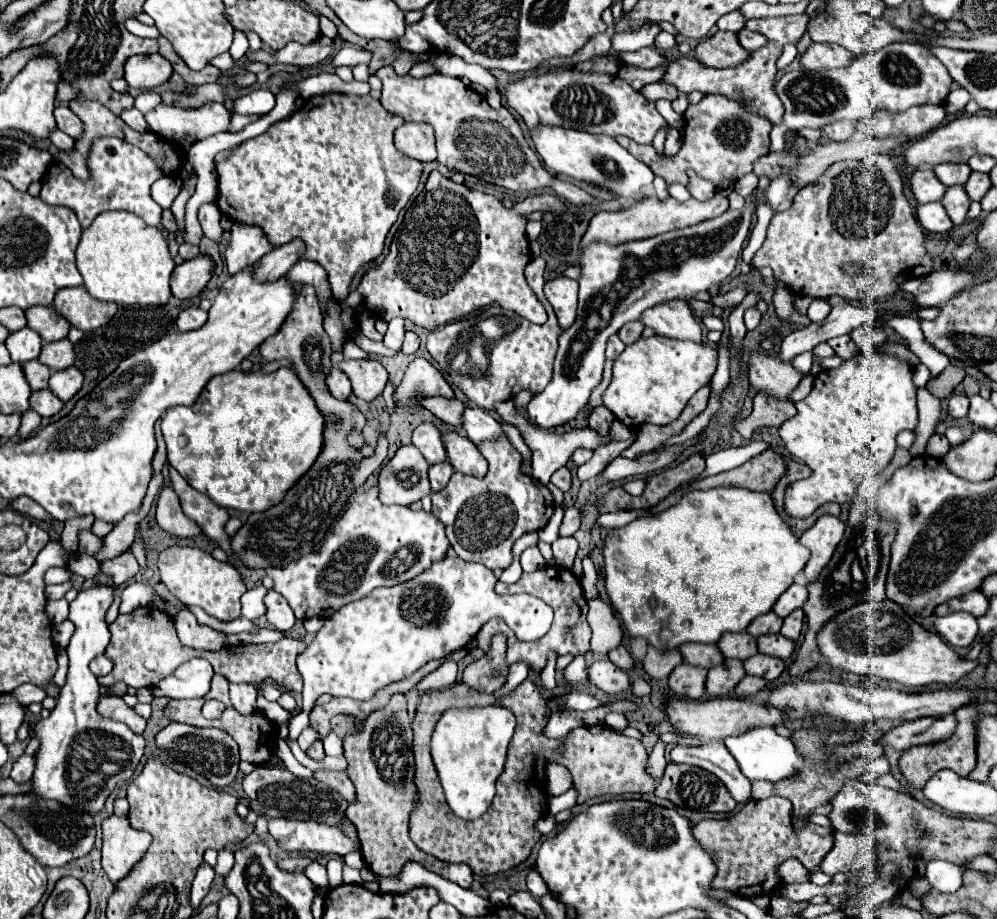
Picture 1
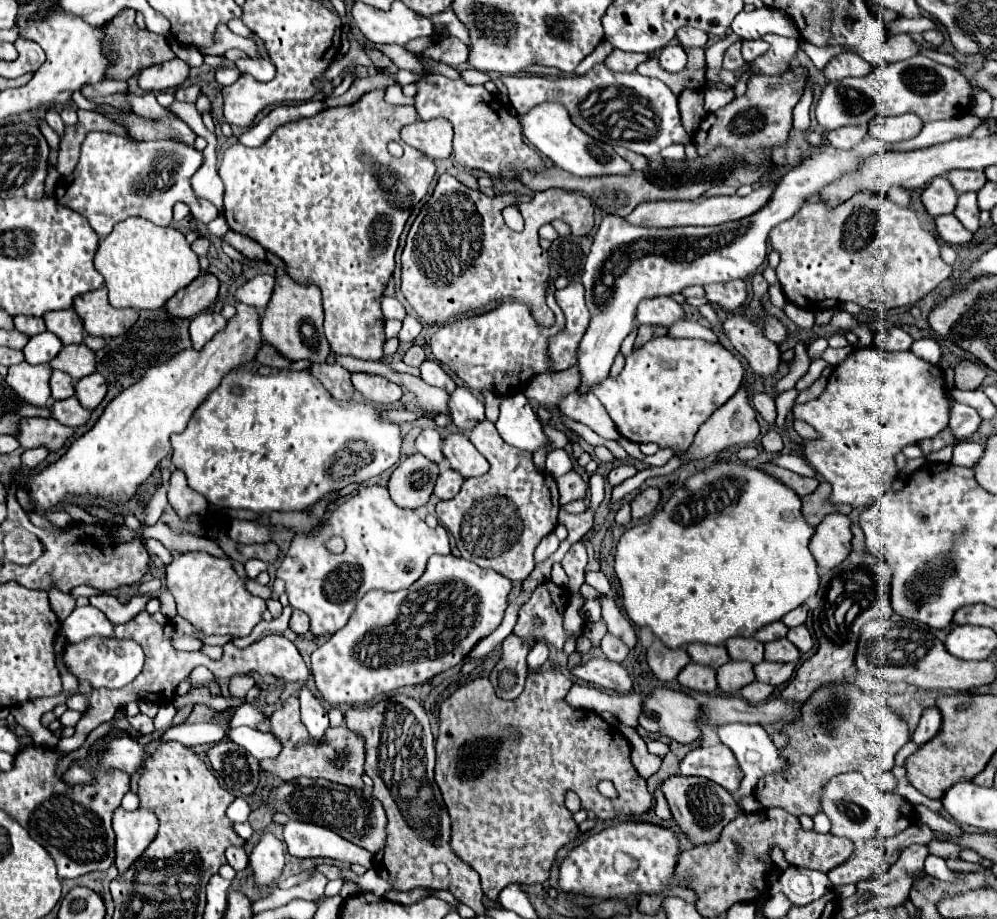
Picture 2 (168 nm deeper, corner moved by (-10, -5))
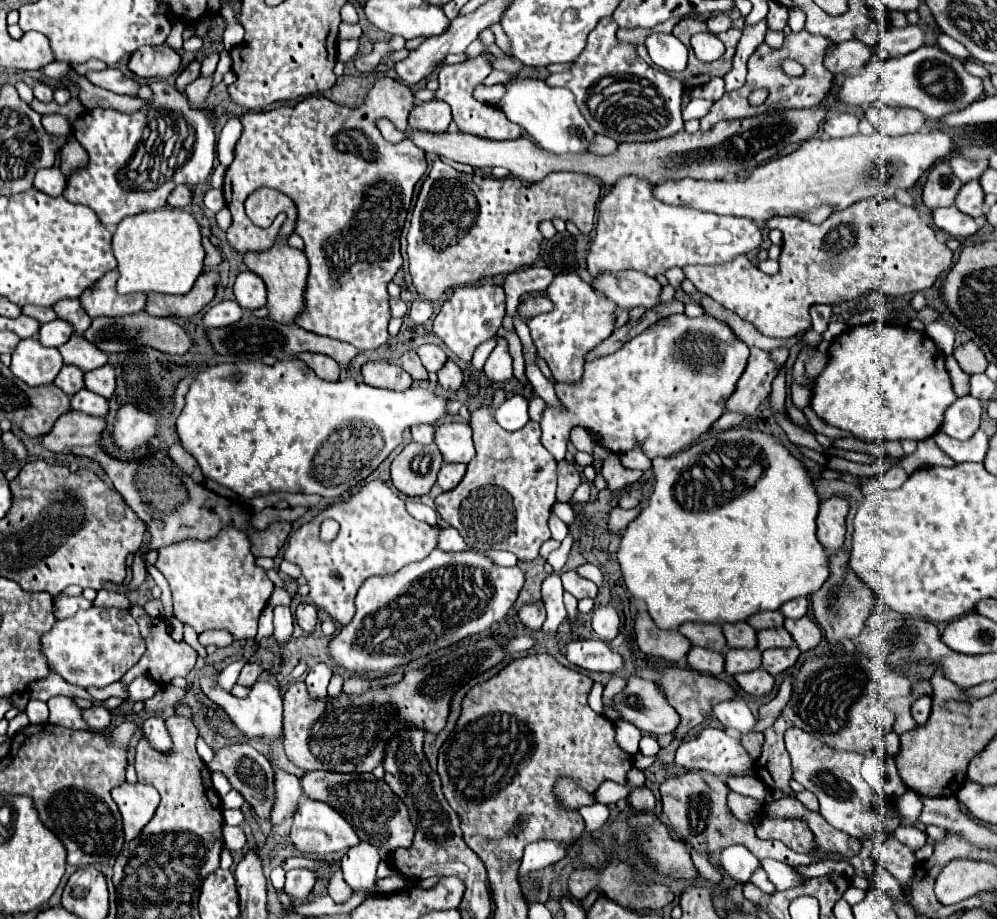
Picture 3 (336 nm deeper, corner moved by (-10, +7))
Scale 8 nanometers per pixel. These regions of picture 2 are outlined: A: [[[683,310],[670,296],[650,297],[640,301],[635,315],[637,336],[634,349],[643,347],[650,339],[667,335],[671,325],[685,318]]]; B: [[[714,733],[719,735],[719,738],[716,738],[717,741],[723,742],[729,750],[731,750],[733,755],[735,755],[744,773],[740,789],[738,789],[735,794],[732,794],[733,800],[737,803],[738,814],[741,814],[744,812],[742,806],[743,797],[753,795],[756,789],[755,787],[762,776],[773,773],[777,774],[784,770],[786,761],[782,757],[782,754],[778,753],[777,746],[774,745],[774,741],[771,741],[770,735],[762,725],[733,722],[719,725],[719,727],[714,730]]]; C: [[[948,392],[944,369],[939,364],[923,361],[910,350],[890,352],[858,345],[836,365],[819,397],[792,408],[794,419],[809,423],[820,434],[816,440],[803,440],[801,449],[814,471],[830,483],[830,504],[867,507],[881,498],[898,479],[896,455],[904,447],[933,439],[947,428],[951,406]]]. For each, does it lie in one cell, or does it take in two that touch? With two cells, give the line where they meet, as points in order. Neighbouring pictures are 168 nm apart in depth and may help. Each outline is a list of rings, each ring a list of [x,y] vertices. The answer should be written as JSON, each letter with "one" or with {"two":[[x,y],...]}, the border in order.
{"A":{"two":[[637,326],[640,324],[662,324],[668,327]]},"B":"one","C":"one"}

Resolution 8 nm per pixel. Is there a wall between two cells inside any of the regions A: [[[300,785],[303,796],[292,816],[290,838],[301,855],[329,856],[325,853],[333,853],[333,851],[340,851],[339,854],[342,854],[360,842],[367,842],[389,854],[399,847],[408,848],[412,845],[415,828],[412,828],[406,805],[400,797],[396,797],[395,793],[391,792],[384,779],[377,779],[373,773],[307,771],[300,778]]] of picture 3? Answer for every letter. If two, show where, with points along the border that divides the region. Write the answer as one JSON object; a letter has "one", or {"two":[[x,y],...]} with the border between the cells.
{"A":{"two":[[303,795],[328,804],[352,828],[360,841]]}}

